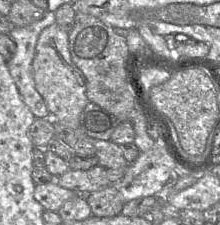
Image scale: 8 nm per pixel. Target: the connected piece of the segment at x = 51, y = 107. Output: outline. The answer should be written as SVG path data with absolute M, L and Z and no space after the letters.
M57 23L41 31L32 63L33 77L36 89L46 103L49 118L55 124L65 125L74 131L81 131L80 116L89 100L86 96L85 77L71 58L68 34Z

